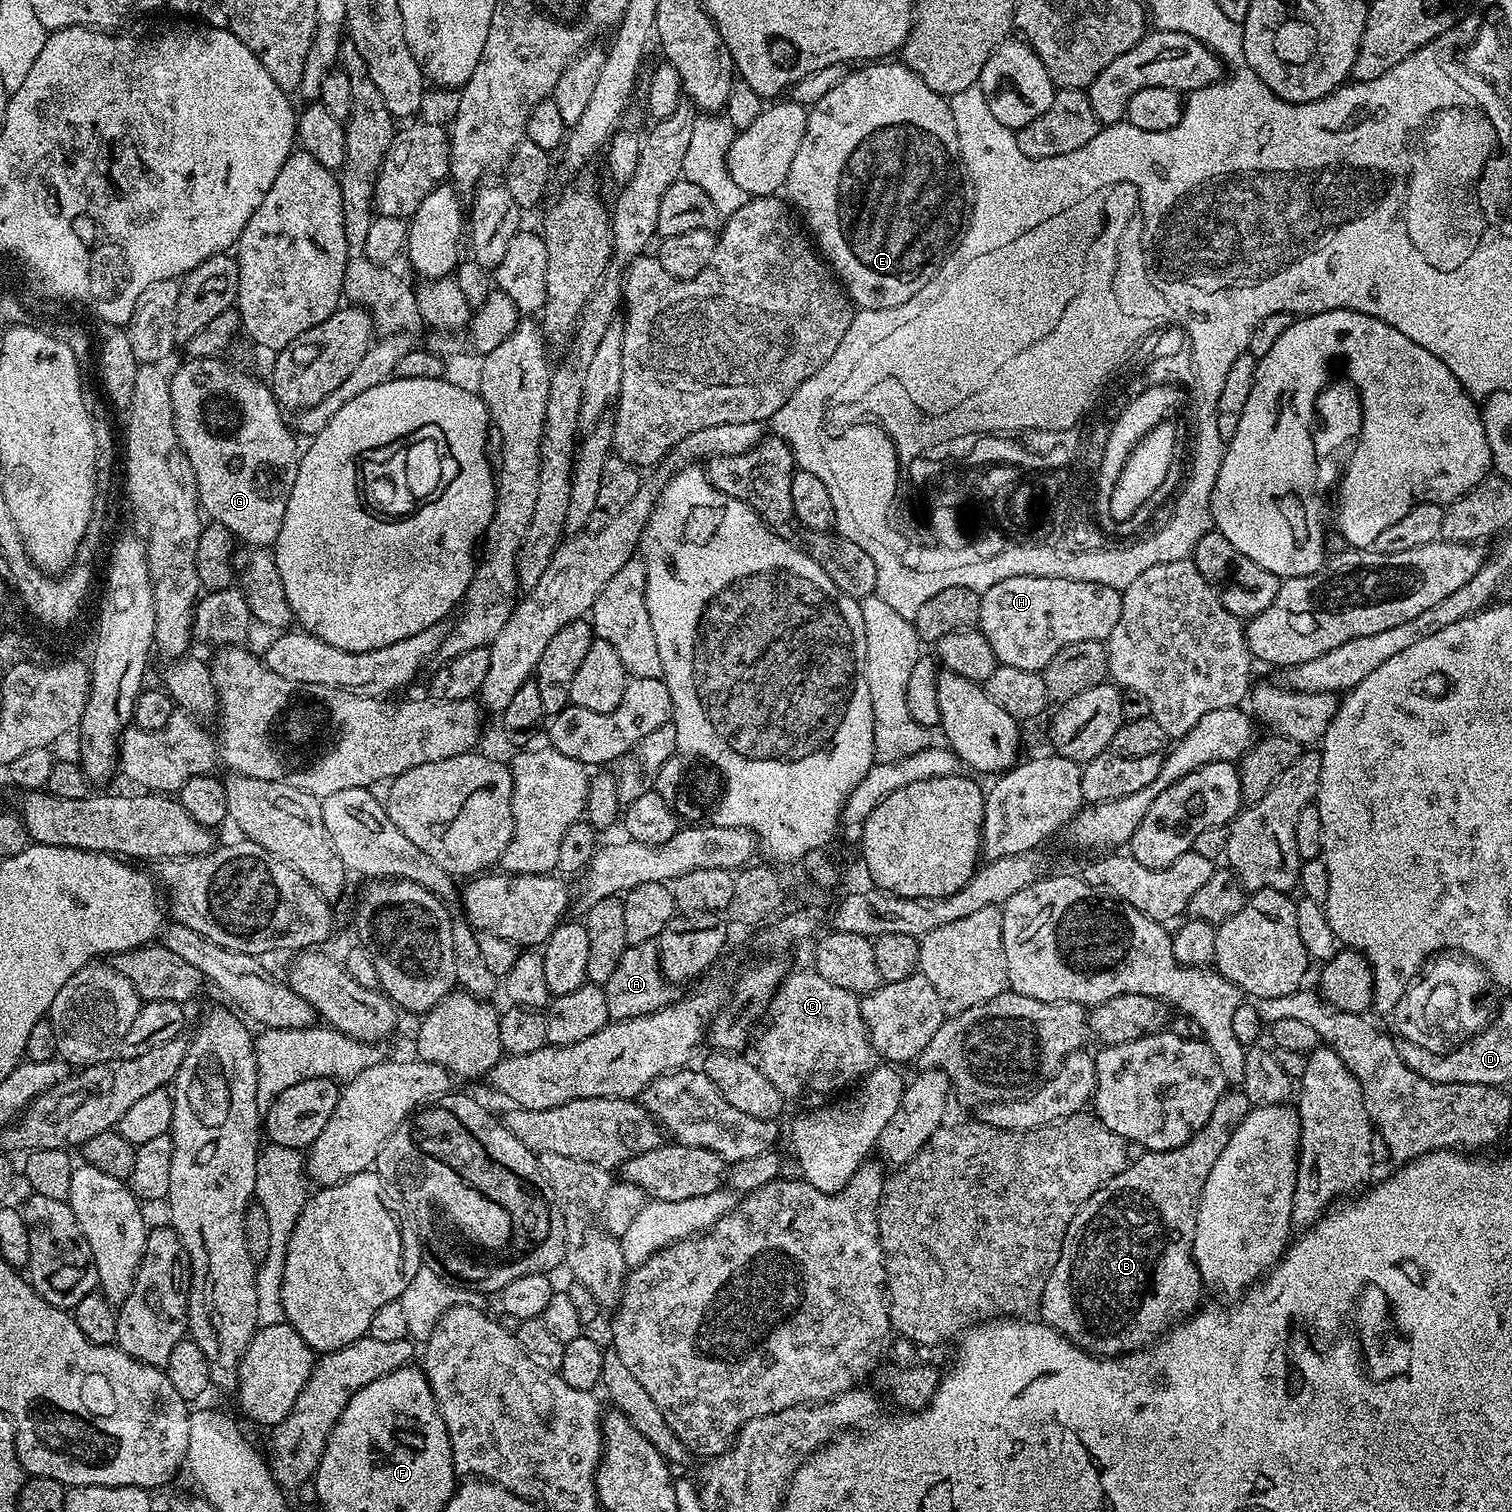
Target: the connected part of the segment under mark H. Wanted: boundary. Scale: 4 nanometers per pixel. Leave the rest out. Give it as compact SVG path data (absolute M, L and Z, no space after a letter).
M1006 578L998 586L990 586L980 597L978 630L990 642L997 661L1006 666L1018 666L1018 670L1043 673L1045 666L1070 642L1087 640L1107 641L1110 630L1122 614L1122 595L1117 589L1102 586L1098 582L1070 582L1070 578Z

